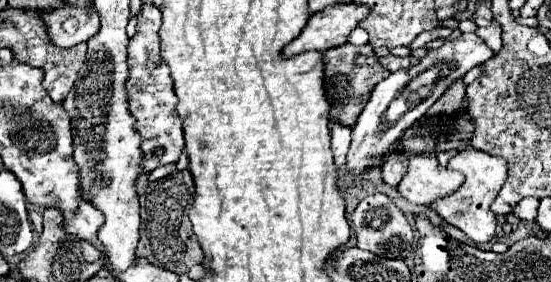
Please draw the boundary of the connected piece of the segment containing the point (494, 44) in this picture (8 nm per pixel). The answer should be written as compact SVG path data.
M493 21L489 27L483 27L483 41L493 51L493 55L501 51L501 27L497 21Z

